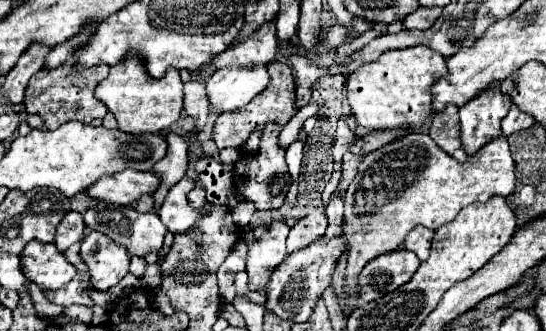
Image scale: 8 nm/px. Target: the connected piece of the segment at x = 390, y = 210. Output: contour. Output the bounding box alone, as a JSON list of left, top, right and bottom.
[344,132,516,308]

